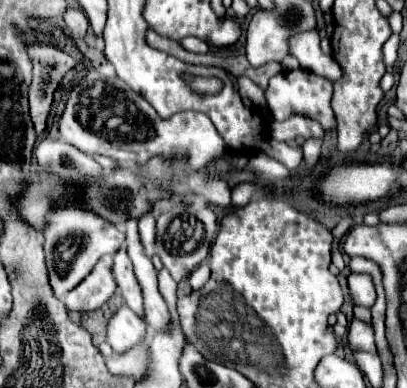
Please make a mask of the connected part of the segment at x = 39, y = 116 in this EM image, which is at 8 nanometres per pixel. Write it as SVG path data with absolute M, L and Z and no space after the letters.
M29 45L29 57L33 61L33 83L29 87L29 105L31 119L37 135L45 131L47 113L53 103L53 91L57 89L61 77L77 65L77 61L51 45Z

